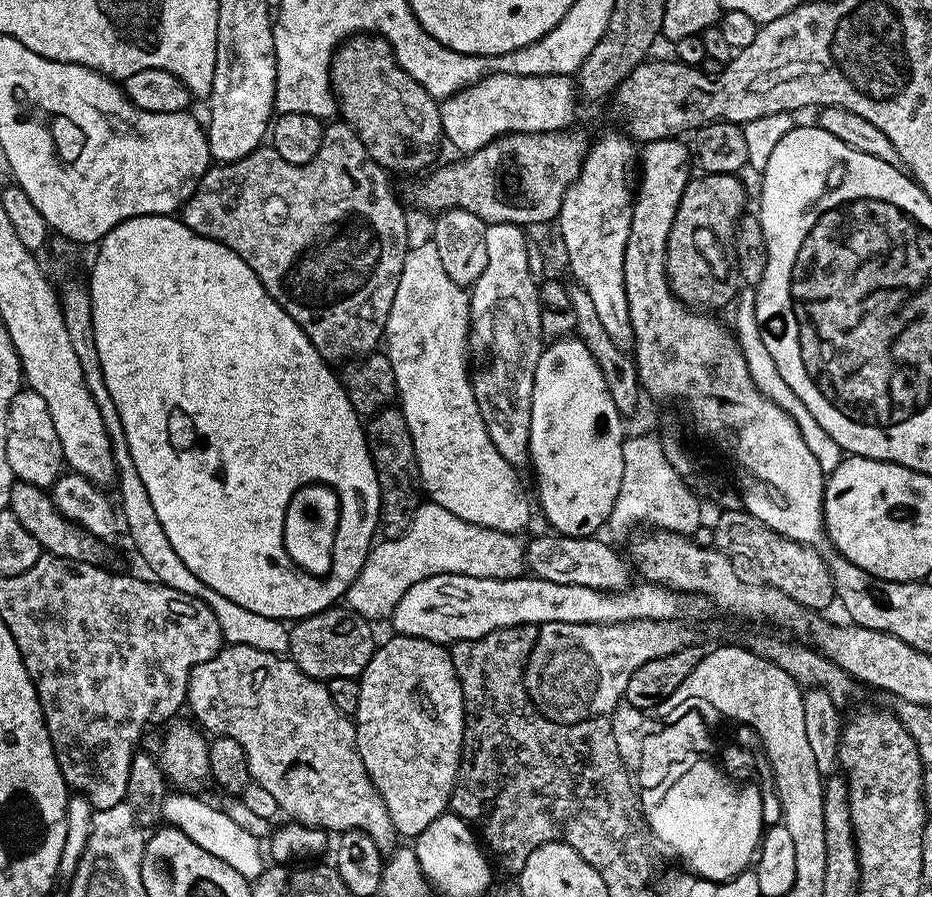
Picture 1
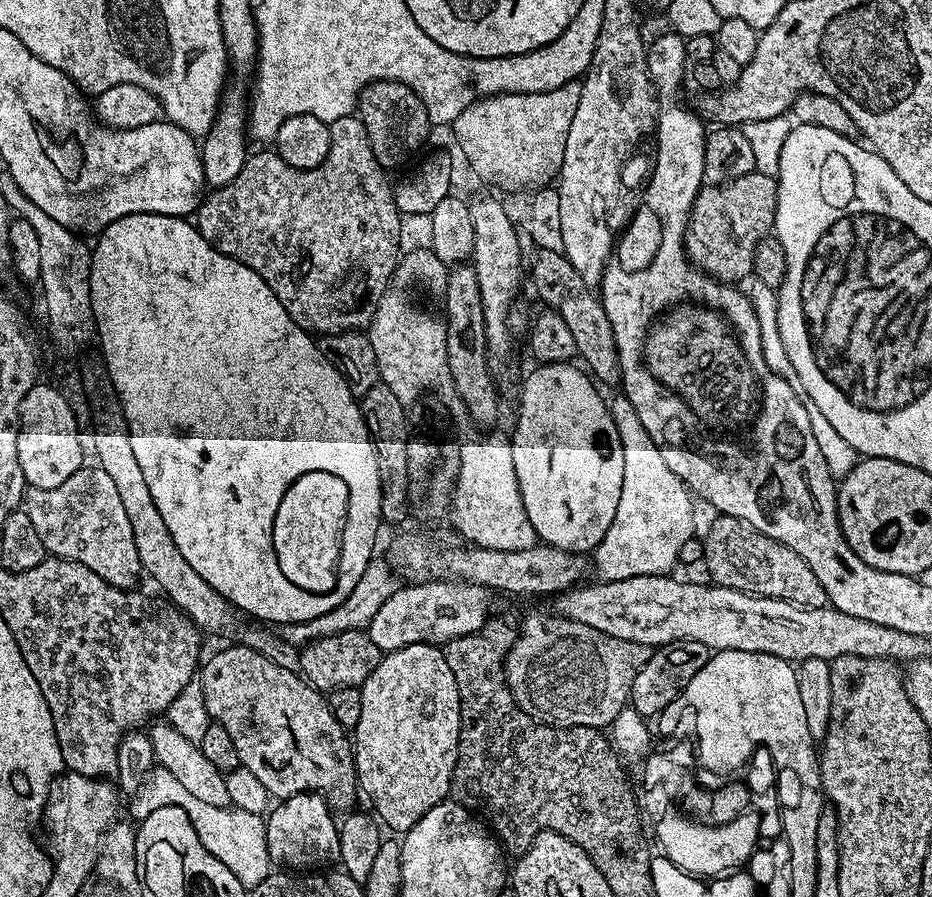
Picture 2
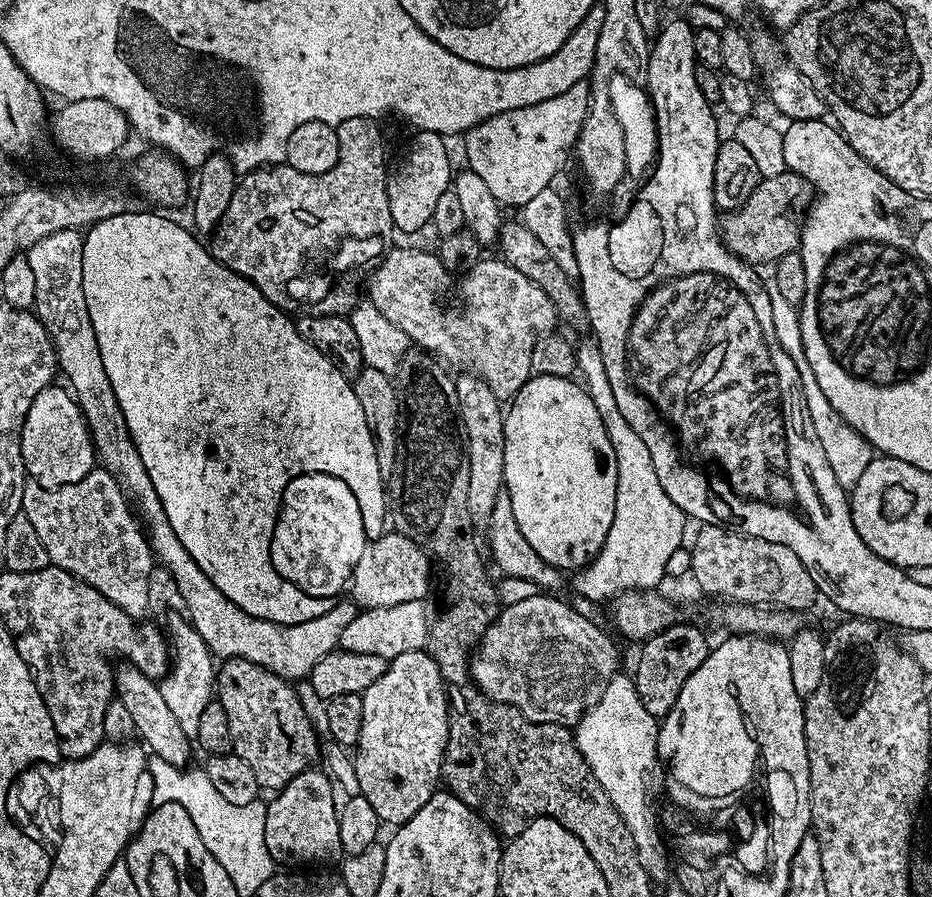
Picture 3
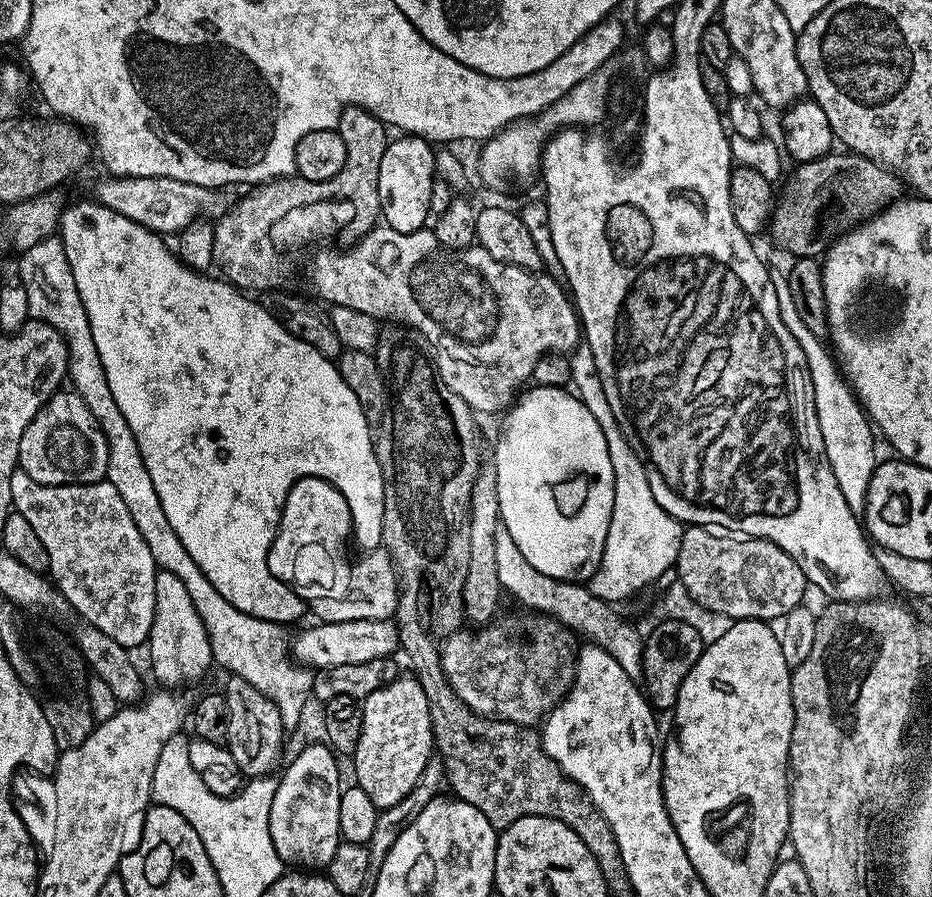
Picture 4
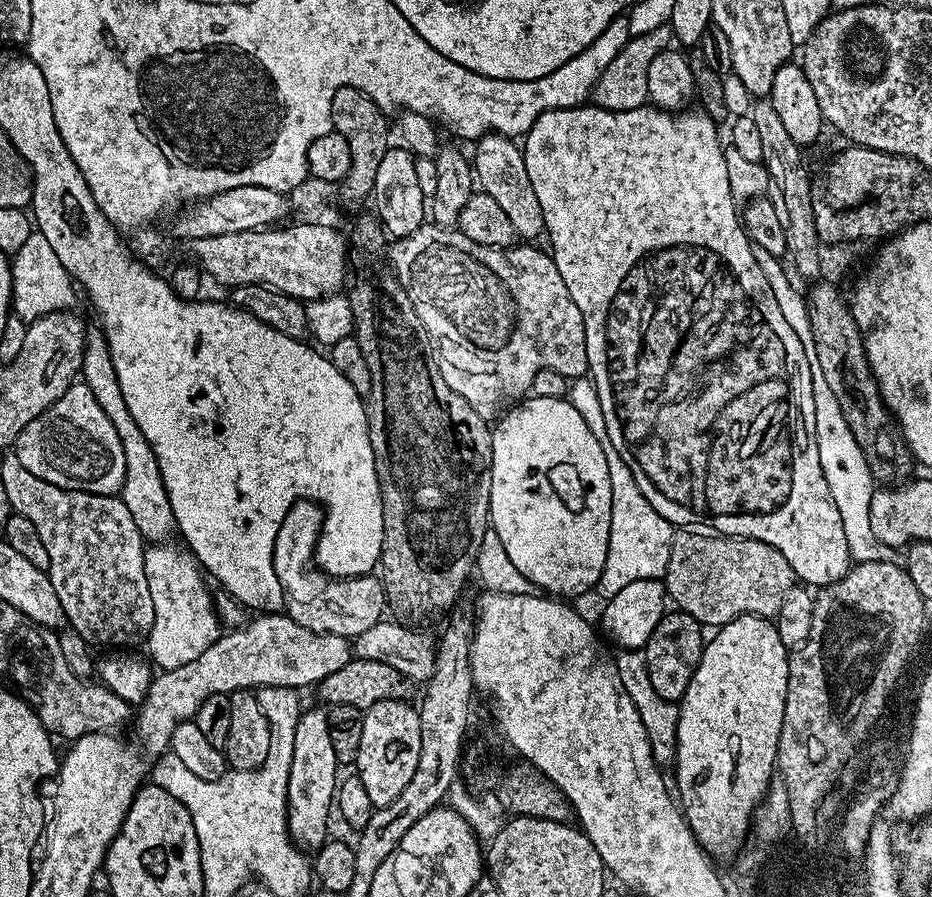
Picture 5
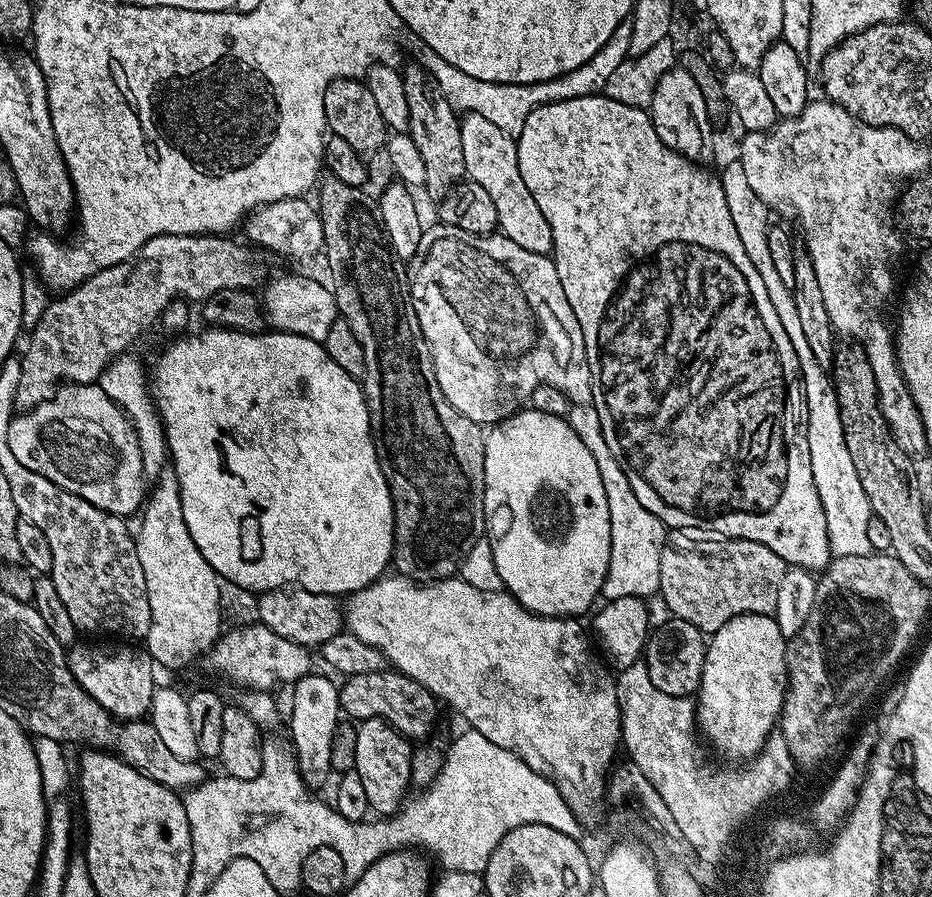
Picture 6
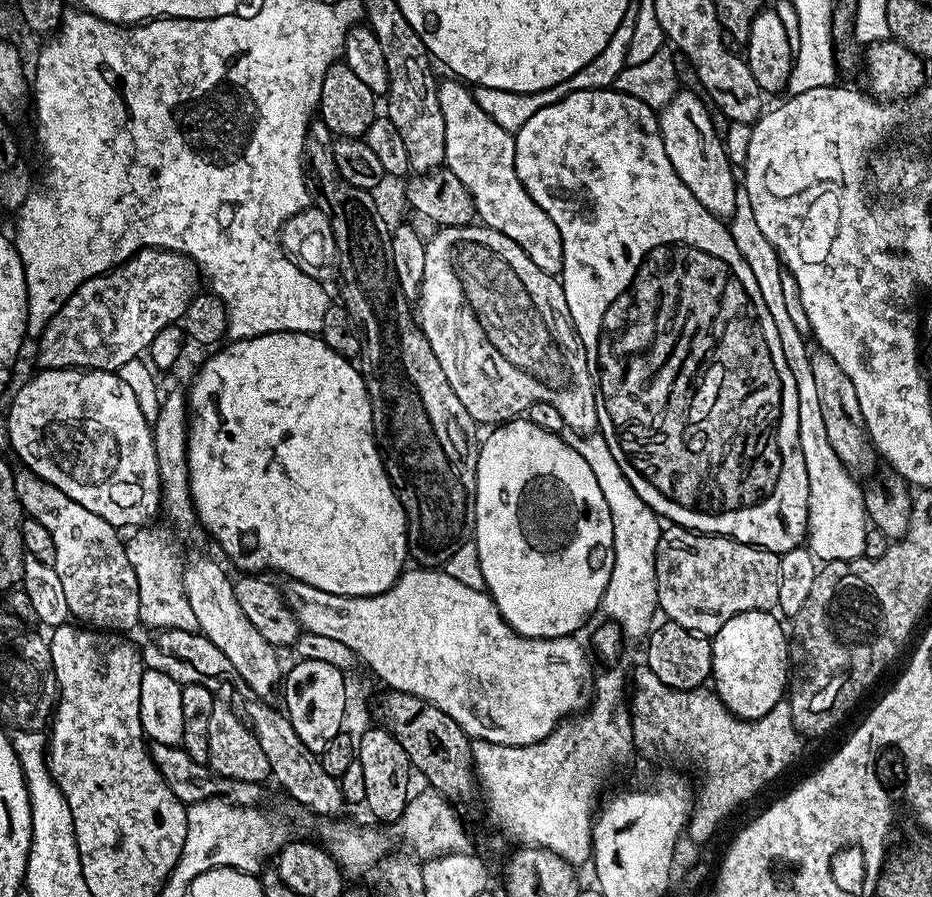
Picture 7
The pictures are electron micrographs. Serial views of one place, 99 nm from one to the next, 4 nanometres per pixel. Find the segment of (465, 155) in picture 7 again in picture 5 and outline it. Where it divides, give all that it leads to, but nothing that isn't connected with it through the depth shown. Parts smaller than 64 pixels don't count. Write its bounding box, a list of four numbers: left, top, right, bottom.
[474,134,545,242]

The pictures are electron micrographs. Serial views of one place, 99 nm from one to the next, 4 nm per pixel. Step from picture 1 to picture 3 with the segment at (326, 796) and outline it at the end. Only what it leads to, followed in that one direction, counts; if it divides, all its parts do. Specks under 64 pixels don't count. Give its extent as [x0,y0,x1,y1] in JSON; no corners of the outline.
[214,658,321,789]

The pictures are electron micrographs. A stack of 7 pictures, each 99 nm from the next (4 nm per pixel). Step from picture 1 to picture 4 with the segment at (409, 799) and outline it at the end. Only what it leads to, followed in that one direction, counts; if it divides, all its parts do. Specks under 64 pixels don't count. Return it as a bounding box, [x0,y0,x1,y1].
[354,675,434,810]

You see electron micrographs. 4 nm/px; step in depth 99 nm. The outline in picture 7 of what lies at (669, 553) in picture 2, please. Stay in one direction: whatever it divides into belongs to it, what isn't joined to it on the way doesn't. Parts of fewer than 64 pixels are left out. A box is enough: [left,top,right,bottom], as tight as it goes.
[570,434,662,641]

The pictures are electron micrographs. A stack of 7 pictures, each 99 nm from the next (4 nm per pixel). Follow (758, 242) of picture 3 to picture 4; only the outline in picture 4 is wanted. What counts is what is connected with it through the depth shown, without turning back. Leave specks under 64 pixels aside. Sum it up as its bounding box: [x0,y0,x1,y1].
[770,151,902,257]

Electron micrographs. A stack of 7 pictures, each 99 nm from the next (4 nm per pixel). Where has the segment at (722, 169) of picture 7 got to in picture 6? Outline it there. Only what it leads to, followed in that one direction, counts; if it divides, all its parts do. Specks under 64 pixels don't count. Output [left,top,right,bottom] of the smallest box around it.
[648,66,714,162]

